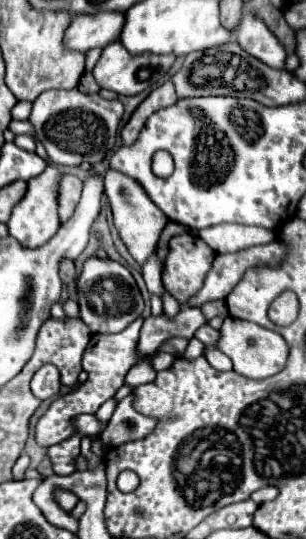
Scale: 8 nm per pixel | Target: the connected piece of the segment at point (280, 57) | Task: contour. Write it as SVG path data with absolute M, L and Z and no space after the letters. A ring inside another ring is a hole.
M243 16L241 26L237 30L237 42L247 54L255 56L267 66L285 70L287 52L283 44L277 40L277 36L259 18Z

